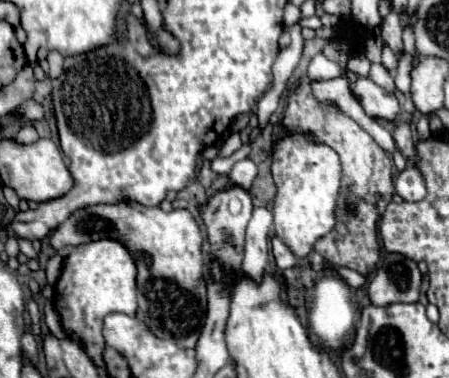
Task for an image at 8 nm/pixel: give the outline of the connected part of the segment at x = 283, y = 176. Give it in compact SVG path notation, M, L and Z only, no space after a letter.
M295 133L273 147L271 171L277 185L273 203L275 235L295 253L295 257L307 257L313 251L313 245L335 227L341 179L339 155L331 147L315 143L309 133Z

